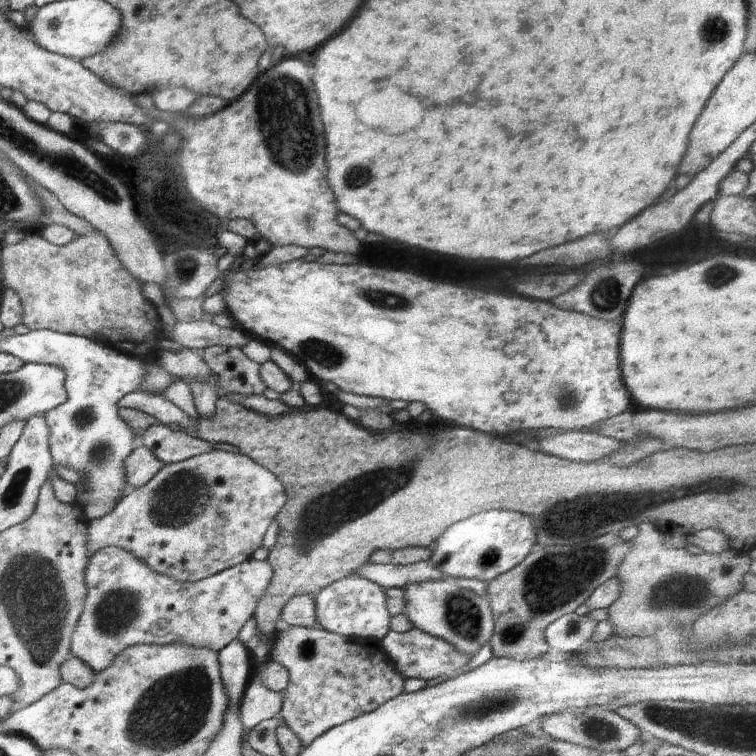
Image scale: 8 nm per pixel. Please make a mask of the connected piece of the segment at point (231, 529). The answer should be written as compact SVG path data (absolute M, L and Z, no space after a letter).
M216 449L209 453L202 453L186 460L164 465L147 483L141 487L130 489L114 507L114 510L103 516L101 519L94 519L87 524L86 542L89 558L93 552L106 547L120 547L121 549L131 552L136 558L146 563L154 572L167 576L168 578L182 582L198 582L208 576L222 572L224 569L240 564L251 558L252 553L262 545L264 533L268 530L270 523L275 520L275 516L286 502L287 494L284 485L276 475L273 475L268 469L256 464L250 457L242 453L230 453Z

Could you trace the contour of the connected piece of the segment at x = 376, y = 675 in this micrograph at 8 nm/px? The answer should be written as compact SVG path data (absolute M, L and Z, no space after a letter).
M291 625L288 632L277 633L272 646L268 659L283 666L290 677L289 685L281 692L282 708L279 714L300 739L303 748L336 725L369 713L404 692L402 688L406 678L394 667L380 640L358 640L322 628L307 629Z

